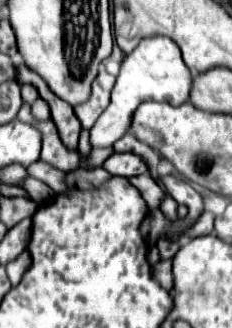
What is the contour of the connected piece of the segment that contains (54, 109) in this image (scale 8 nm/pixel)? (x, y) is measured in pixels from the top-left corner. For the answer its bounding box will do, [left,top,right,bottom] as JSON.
[19,65,81,151]

